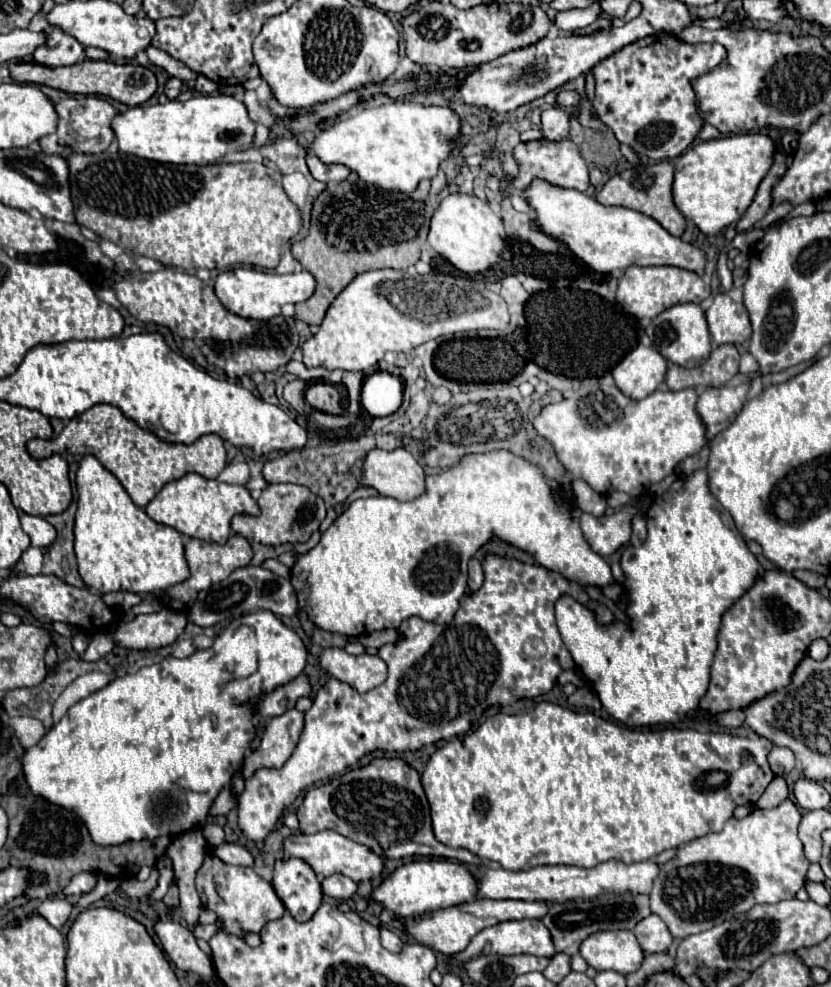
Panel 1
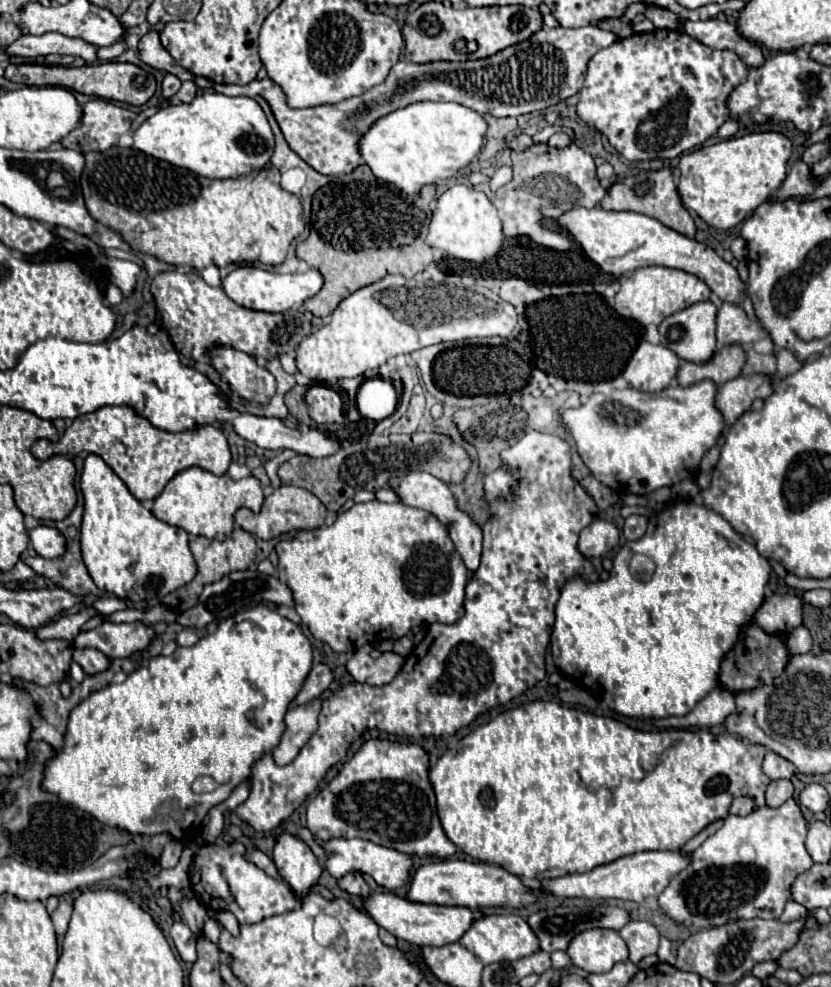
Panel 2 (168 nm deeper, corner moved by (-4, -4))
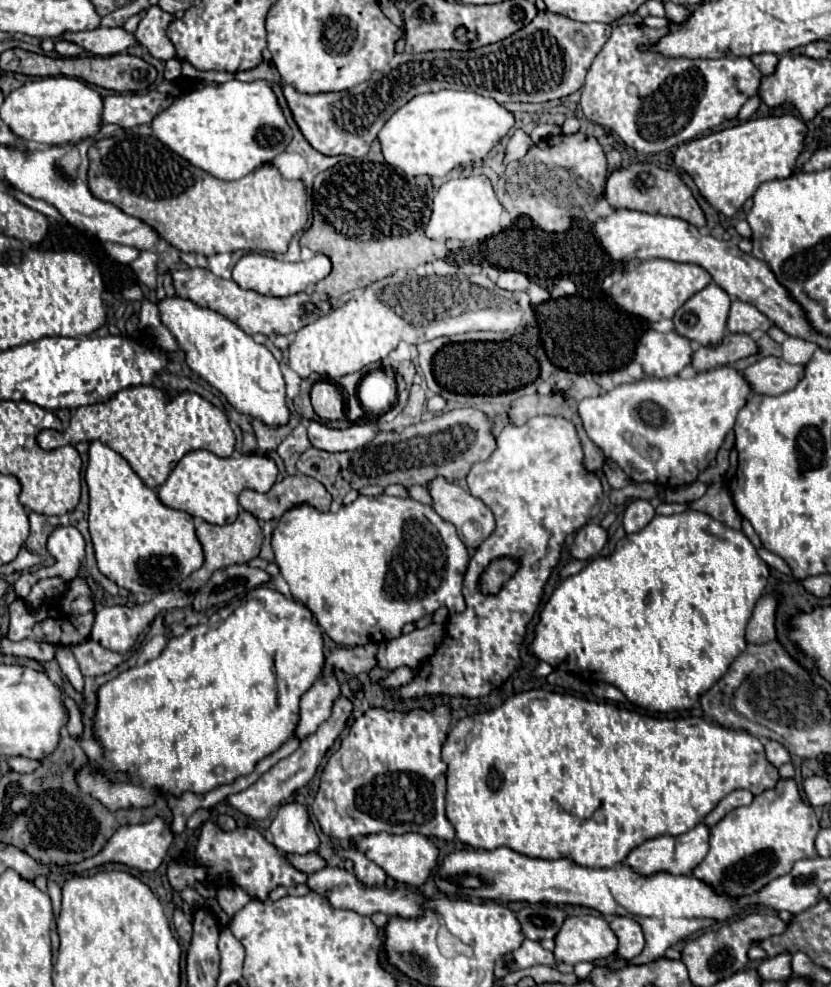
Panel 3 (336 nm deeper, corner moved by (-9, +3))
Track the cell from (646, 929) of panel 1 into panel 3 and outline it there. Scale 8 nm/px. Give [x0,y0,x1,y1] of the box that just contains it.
[610,917,646,961]

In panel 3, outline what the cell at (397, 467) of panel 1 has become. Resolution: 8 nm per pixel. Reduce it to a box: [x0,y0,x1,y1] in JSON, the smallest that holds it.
[428,477,494,549]

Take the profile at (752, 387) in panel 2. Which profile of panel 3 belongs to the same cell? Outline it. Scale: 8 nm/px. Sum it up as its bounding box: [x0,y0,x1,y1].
[742,357,804,395]

